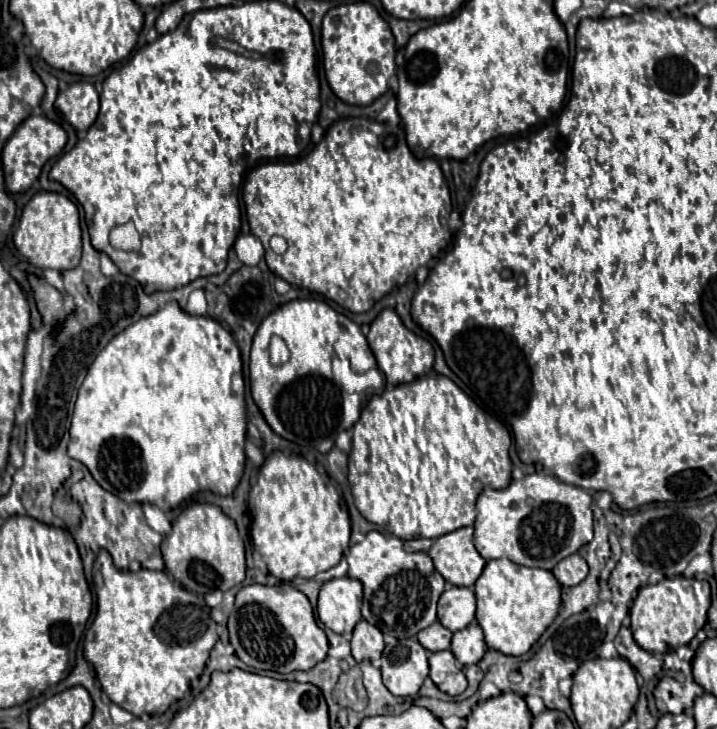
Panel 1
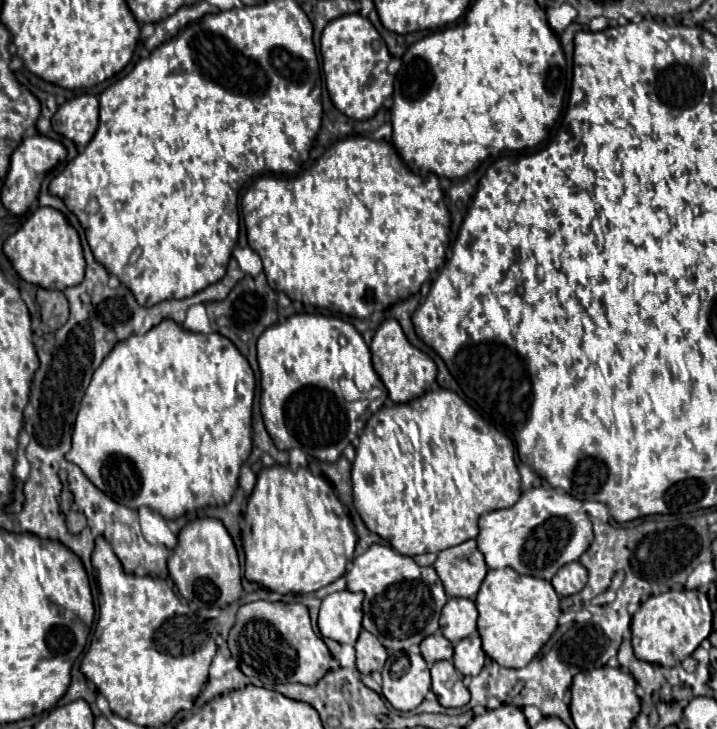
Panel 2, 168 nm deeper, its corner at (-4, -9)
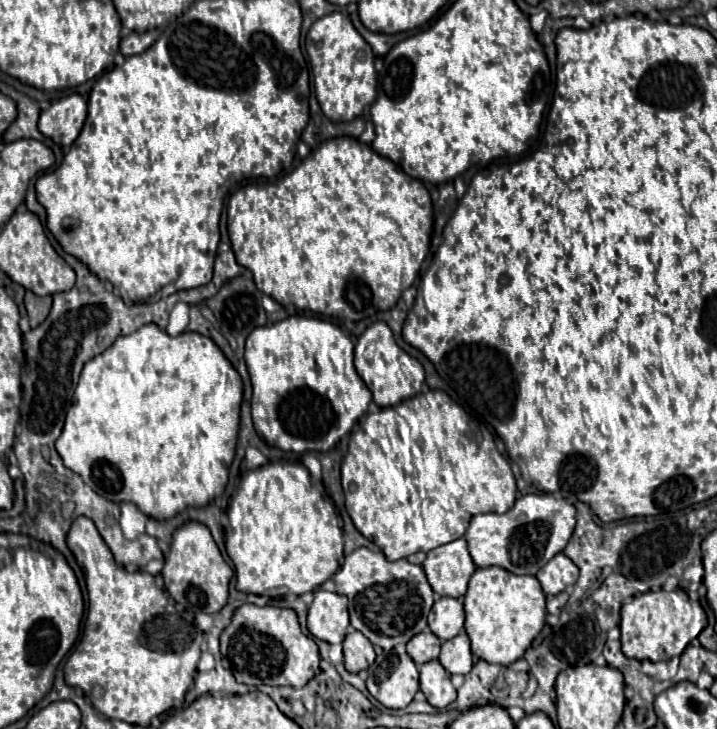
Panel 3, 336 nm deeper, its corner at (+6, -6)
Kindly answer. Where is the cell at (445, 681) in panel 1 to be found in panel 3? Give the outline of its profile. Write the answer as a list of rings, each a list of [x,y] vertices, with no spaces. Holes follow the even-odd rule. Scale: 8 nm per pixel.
[[[428,661],[420,667],[420,691],[426,695],[432,707],[446,707],[456,699],[456,689],[450,683],[450,673],[440,665],[440,661]]]

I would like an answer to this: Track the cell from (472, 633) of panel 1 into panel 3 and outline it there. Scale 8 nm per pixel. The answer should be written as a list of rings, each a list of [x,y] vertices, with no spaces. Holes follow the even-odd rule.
[[[466,633],[456,635],[454,639],[442,641],[442,651],[438,661],[448,673],[460,673],[466,675],[470,673],[474,661],[472,661],[472,651],[470,651],[470,639]]]

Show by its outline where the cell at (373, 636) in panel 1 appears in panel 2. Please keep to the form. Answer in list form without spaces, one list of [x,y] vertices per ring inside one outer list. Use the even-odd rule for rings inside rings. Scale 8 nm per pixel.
[[[362,630],[356,642],[356,666],[362,674],[370,674],[374,670],[382,670],[388,654],[382,642],[374,636],[368,634],[368,630]]]

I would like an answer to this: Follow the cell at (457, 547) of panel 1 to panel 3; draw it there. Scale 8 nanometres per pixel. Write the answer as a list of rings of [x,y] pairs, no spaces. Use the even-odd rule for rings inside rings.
[[[456,539],[428,551],[422,567],[434,593],[446,597],[462,597],[476,571],[466,539]]]

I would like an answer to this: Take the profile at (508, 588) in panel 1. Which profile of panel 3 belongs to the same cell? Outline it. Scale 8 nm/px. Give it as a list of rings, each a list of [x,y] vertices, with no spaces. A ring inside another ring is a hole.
[[[480,567],[468,583],[464,595],[466,633],[472,643],[472,653],[478,659],[496,665],[510,665],[518,661],[530,647],[532,639],[542,631],[546,619],[544,591],[536,577],[514,575],[502,567]]]

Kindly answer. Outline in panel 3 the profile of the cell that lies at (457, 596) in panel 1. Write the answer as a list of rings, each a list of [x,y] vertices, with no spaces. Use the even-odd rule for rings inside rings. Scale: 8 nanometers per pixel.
[[[438,597],[428,615],[430,631],[440,639],[452,639],[464,629],[464,607],[454,597]]]

